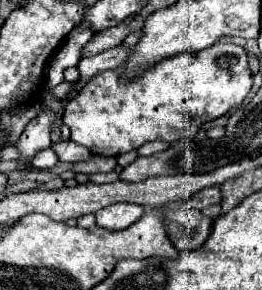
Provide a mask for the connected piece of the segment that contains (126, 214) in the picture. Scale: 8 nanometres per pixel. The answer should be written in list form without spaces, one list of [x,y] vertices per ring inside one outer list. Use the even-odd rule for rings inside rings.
[[[113,203],[97,211],[95,217],[97,217],[99,227],[109,229],[109,231],[121,231],[133,225],[143,215],[143,211],[145,211],[143,207],[137,207],[133,203]]]

